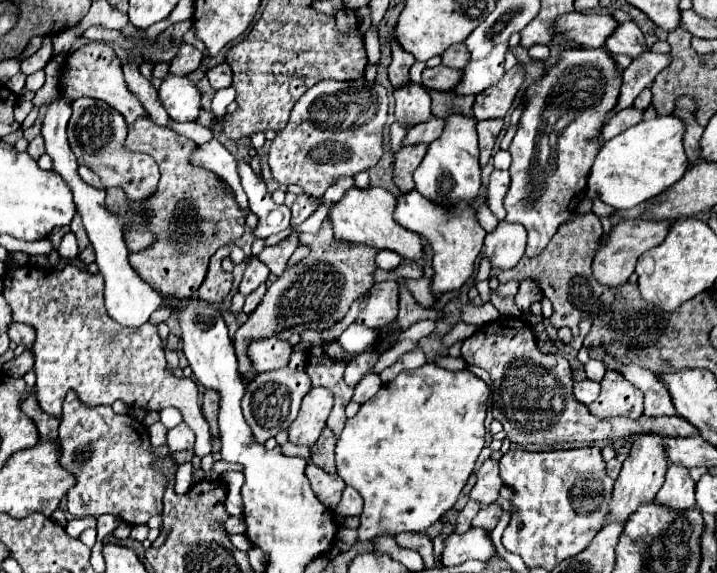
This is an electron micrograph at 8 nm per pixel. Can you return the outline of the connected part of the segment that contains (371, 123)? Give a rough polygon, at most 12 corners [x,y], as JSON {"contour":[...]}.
{"contour":[[319,82],[269,148],[279,184],[323,196],[381,158],[387,90]]}

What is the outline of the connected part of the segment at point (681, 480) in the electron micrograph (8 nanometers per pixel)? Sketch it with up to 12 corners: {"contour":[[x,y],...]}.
{"contour":[[671,464],[657,504],[695,506],[695,480],[689,468]]}

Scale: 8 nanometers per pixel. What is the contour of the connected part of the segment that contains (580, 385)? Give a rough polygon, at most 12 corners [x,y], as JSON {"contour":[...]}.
{"contour":[[593,380],[575,384],[575,398],[583,404],[597,400],[601,384]]}

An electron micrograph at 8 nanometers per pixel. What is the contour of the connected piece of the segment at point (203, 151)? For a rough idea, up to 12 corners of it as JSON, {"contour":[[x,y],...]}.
{"contour":[[219,140],[199,146],[195,166],[229,182],[241,208],[247,194],[239,182],[235,158]]}

